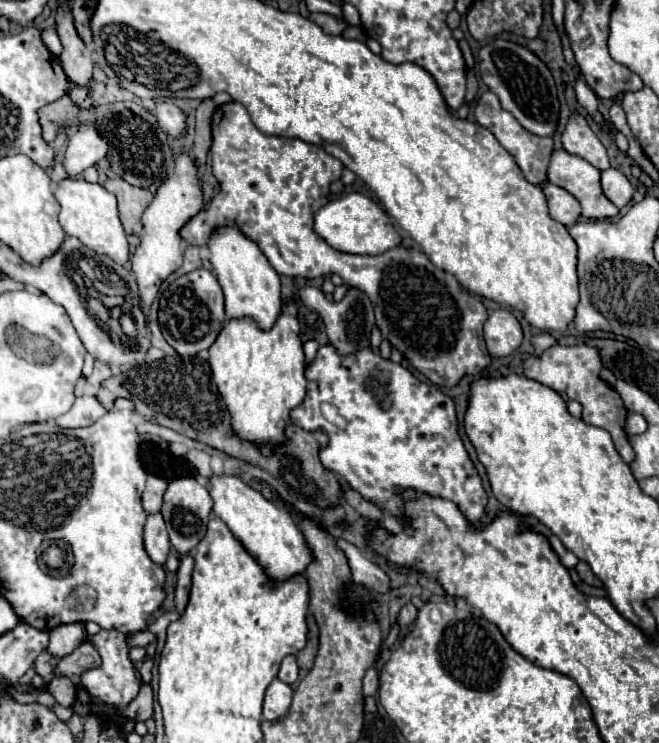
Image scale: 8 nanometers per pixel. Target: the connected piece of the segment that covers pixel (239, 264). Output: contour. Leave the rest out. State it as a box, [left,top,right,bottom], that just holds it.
[208,229,282,331]

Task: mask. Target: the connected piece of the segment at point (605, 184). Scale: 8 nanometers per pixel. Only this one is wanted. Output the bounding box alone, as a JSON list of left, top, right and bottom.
[602,167,634,209]

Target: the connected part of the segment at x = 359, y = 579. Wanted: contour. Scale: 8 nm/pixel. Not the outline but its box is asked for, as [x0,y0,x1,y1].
[336,537,390,593]

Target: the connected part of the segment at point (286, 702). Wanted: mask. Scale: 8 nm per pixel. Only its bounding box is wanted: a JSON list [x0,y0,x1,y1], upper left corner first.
[264,679,292,721]

